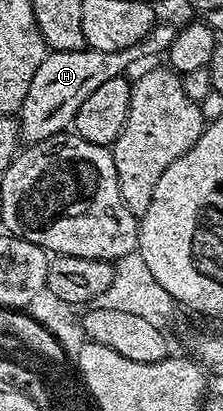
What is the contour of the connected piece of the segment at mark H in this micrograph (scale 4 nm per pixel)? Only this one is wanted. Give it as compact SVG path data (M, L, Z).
M157 22L150 34L142 38L142 42L126 50L103 52L86 46L82 50L69 52L49 51L42 66L38 66L38 71L34 74L34 82L30 82L30 90L26 90L26 98L20 103L18 123L21 141L25 145L37 144L71 129L78 114L78 106L82 106L82 102L86 102L86 98L90 98L90 94L94 94L94 90L98 90L102 82L110 82L110 78L125 75L129 71L127 68L138 63L143 56L167 53L177 31L177 25Z

